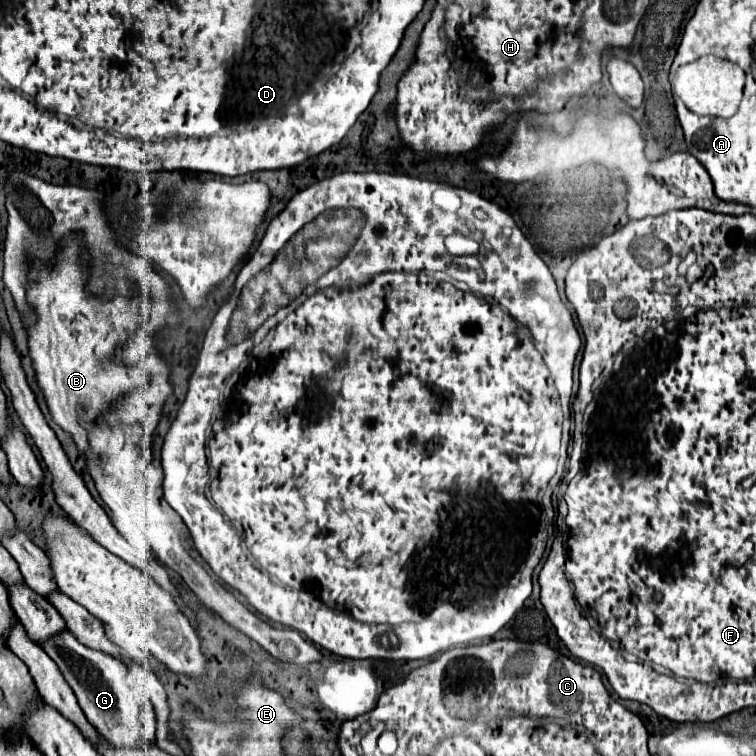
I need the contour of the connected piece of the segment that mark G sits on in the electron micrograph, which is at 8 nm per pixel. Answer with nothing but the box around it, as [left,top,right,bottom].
[42,630,154,748]

